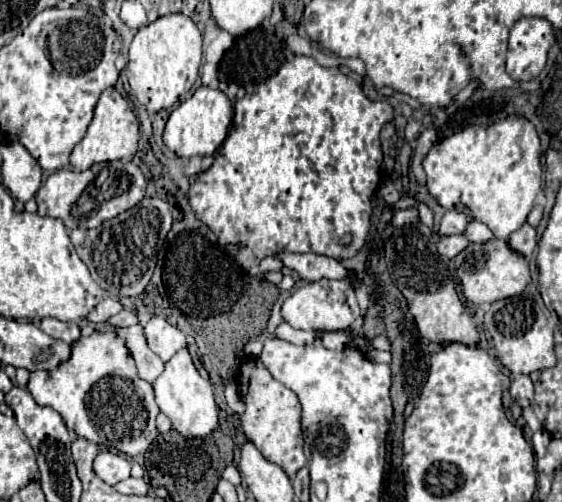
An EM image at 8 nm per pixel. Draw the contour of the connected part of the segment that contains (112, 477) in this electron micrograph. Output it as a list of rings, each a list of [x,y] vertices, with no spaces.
[[[102,450],[94,460],[94,472],[100,480],[114,486],[114,484],[130,478],[130,460],[122,454]]]

